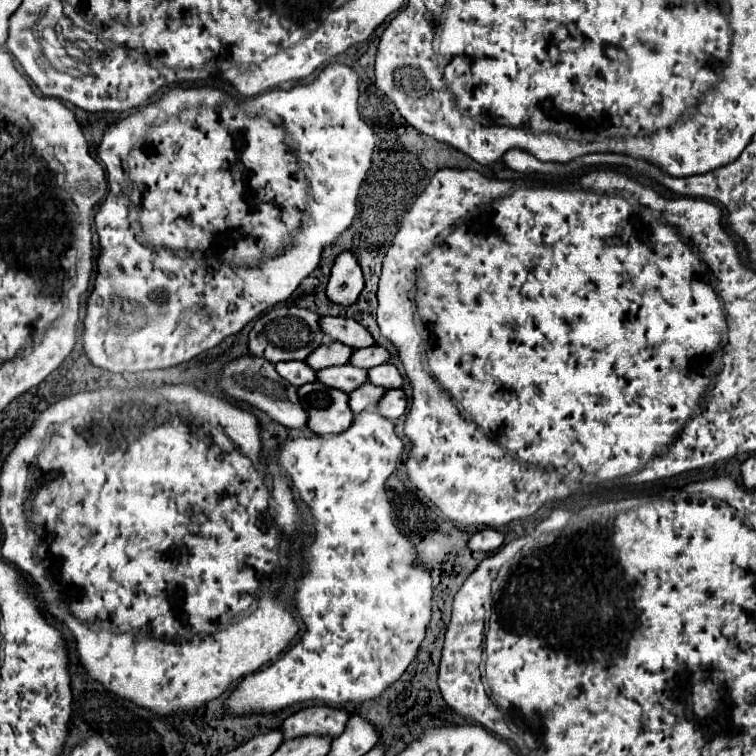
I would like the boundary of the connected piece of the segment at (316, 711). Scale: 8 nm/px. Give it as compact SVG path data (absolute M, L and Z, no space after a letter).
M320 705L306 707L290 715L282 723L282 735L284 735L284 741L306 737L306 735L338 737L344 731L346 721L348 721L348 713L342 709L320 707Z

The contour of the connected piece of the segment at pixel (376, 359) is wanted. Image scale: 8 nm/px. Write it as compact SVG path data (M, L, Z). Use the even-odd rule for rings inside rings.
M364 347L364 349L352 349L352 363L354 367L362 367L362 369L368 369L368 367L376 367L376 365L382 365L386 363L390 357L390 353L382 347Z

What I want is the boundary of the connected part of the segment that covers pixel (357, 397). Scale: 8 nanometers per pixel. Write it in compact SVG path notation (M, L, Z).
M364 383L360 387L356 387L356 391L352 391L348 397L348 405L352 409L352 413L360 413L364 409L374 409L380 401L380 397L384 395L384 387L376 387L372 383Z

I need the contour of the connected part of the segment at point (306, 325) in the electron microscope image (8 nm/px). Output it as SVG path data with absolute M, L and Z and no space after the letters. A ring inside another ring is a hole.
M276 307L268 313L264 313L260 319L256 319L250 339L248 339L248 349L250 355L254 357L266 357L270 363L278 361L304 361L318 345L328 343L330 337L326 337L318 325L320 315L300 309L300 307Z

